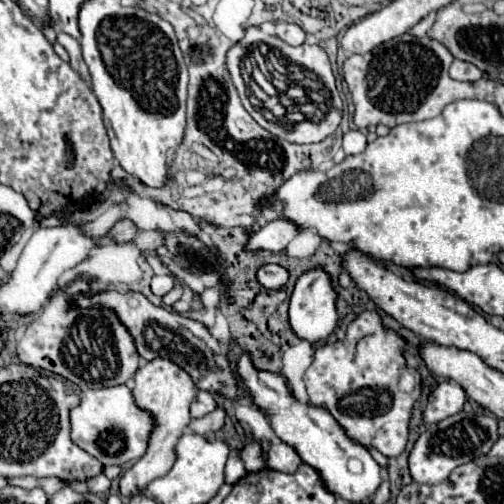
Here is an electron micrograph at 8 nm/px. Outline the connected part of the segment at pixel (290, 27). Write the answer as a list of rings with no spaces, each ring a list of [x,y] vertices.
[[[275,23],[275,29],[275,35],[293,47],[303,45],[305,41],[305,31],[293,23]]]

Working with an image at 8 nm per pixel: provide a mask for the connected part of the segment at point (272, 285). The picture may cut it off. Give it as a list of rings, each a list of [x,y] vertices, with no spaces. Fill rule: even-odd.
[[[263,265],[257,271],[257,279],[267,289],[281,289],[287,281],[289,273],[281,265]]]

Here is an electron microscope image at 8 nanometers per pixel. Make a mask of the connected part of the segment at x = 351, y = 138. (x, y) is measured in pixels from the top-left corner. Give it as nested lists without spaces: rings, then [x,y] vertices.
[[[349,131],[343,137],[343,151],[347,155],[359,155],[367,147],[367,137],[361,131]]]

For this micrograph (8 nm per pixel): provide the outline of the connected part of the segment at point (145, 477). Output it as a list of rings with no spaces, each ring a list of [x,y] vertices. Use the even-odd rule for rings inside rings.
[[[153,359],[149,363],[145,363],[143,367],[137,369],[135,373],[135,387],[133,387],[133,399],[137,403],[137,407],[141,407],[143,411],[147,411],[153,419],[153,431],[149,435],[149,445],[147,451],[141,459],[137,459],[133,463],[133,467],[129,467],[125,471],[125,475],[121,477],[121,493],[123,495],[135,495],[135,493],[143,493],[145,487],[165,475],[169,471],[169,467],[173,467],[173,459],[177,459],[175,447],[177,447],[177,439],[181,439],[183,429],[187,427],[191,415],[189,415],[189,407],[191,401],[195,399],[195,385],[191,381],[191,377],[177,367],[175,363],[171,363],[169,359]]]

